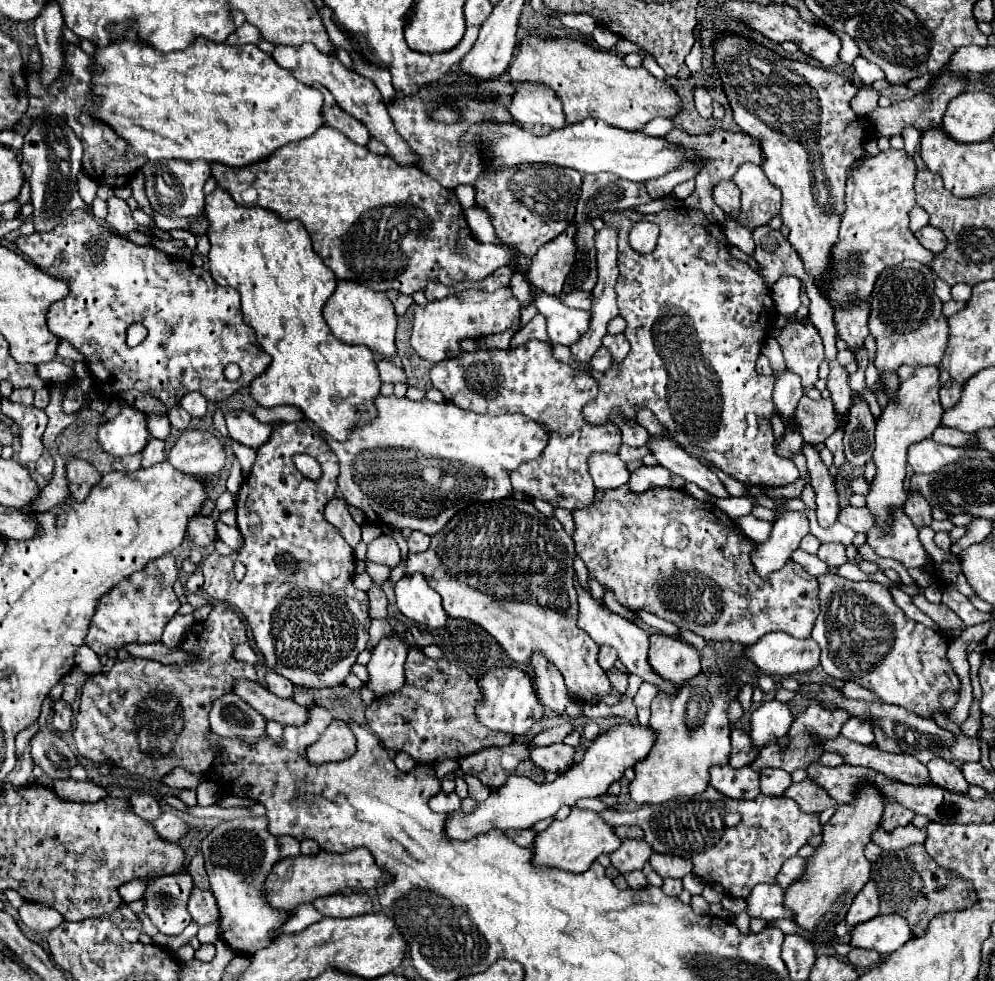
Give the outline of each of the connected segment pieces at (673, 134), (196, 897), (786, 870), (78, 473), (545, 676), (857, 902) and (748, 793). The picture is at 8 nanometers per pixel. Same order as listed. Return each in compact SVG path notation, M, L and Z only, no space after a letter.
M673 128L669 134L663 136L665 140L673 142L673 144L681 144L681 148L689 148L691 152L697 152L697 156L701 156L701 160L707 160L705 162L705 168L699 168L697 172L697 186L695 186L695 192L683 200L683 204L687 208L699 208L705 212L707 220L711 220L713 224L723 224L725 222L725 212L713 202L711 198L711 188L719 182L719 180L729 180L733 178L733 174L737 172L737 168L743 164L743 162L753 162L753 164L761 164L761 150L759 150L759 142L743 132L731 132L731 130L715 130L715 132L709 132L709 134L699 134L699 136L691 136L679 128Z
M199 888L193 890L187 908L189 908L189 914L191 914L193 922L199 928L207 926L207 924L213 924L219 918L219 910L217 910L217 902L215 902L213 894L205 892L205 890L199 890Z
M793 856L793 858L789 858L785 864L783 864L783 868L781 868L781 872L777 874L777 884L781 886L781 888L787 888L791 882L795 882L797 880L797 876L799 874L803 874L803 868L805 866L805 862L803 862L803 858L799 858L799 856Z
M71 458L67 462L67 478L75 500L83 500L85 496L89 496L89 492L101 482L101 474L95 470L95 466L77 458Z
M535 654L531 668L535 672L535 682L539 688L539 696L547 708L551 708L557 716L565 714L565 708L569 704L567 688L563 684L563 676L555 666L551 666L543 656Z
M869 880L869 884L865 884L865 888L855 896L849 912L847 912L847 926L853 928L861 922L867 922L871 920L873 916L879 914L879 896L877 896L877 888L875 888L875 882Z
M751 766L745 768L711 768L711 780L709 784L717 788L723 796L729 796L733 800L753 800L759 790L759 776Z

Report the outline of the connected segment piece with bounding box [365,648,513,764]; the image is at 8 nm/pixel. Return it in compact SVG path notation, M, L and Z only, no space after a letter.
M411 648L405 662L407 682L389 698L373 700L365 710L365 720L387 750L405 752L417 762L443 762L471 756L489 746L513 742L509 732L493 732L477 720L475 708L481 704L481 688L473 676L449 660L431 660L419 648Z

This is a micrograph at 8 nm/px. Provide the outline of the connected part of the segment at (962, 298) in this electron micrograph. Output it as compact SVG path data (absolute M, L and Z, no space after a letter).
M955 284L951 288L951 296L957 302L967 302L971 298L971 286L969 284Z

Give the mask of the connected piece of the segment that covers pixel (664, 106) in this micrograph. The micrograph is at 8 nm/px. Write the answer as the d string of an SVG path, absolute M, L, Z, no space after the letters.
M527 36L521 40L519 54L515 56L513 64L509 66L509 76L513 82L545 82L551 86L557 96L563 102L563 112L567 124L581 122L585 118L597 118L611 126L623 128L623 130L643 130L643 126L657 118L665 116L671 118L681 110L679 96L667 86L667 82L655 80L645 68L627 68L623 58L611 52L593 50L591 46L573 40L573 38L539 38L539 36Z

